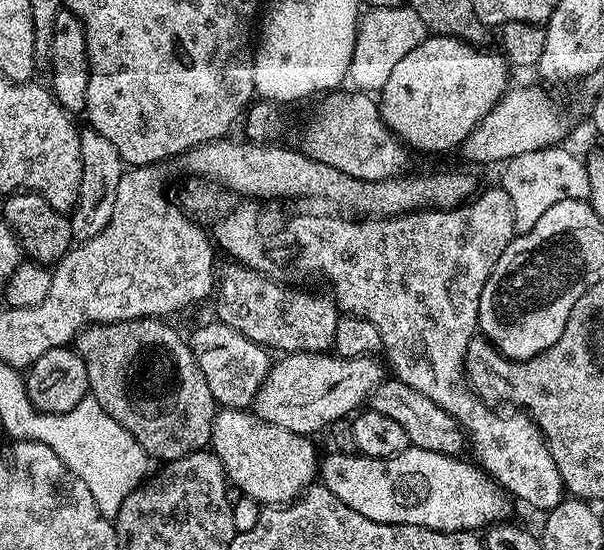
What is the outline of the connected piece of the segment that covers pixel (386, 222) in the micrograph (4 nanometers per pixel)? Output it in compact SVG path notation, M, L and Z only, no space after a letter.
M200 182L192 183L196 184L188 184L184 188L185 205L183 204L183 207L189 213L197 212L201 216L199 219L210 229L210 235L213 241L221 249L224 247L232 255L229 257L233 261L244 264L247 268L253 268L256 272L262 272L272 280L279 280L281 282L295 281L296 272L300 276L325 276L332 283L330 295L335 300L337 309L341 313L350 316L361 316L366 322L371 322L378 329L378 334L382 334L382 342L384 343L382 352L385 357L388 355L389 361L387 360L387 363L390 365L390 368L390 363L392 363L392 368L396 371L393 372L395 379L406 382L406 386L414 386L414 390L426 394L426 398L430 398L430 402L442 406L442 410L446 410L446 414L450 414L460 423L461 428L464 429L467 443L470 445L470 452L472 448L473 454L476 455L477 459L475 458L475 461L479 464L479 467L483 468L508 493L509 497L515 498L517 501L520 499L522 503L529 504L532 508L537 508L540 514L548 513L550 509L558 506L560 501L565 499L566 489L562 482L562 474L558 474L558 466L550 454L548 443L544 440L544 433L532 421L531 416L523 410L508 410L512 411L508 413L495 412L492 409L495 407L489 406L485 401L481 400L466 383L464 355L468 349L469 342L471 342L473 336L477 335L478 332L478 302L482 298L482 286L486 286L486 282L490 278L490 274L494 270L498 258L502 258L502 250L506 250L506 246L511 242L512 237L517 235L514 222L514 207L513 203L510 202L509 195L506 194L506 190L500 186L488 188L484 193L481 191L479 194L473 195L471 198L465 200L457 208L421 208L419 212L407 212L401 216L386 216L383 218L345 218L340 214L332 214L336 216L319 216L316 212L300 212L297 216L290 217L271 236L270 233L264 232L264 220L260 217L259 206L261 207L261 205L255 199L241 198L237 193L229 192L227 188L205 186Z

